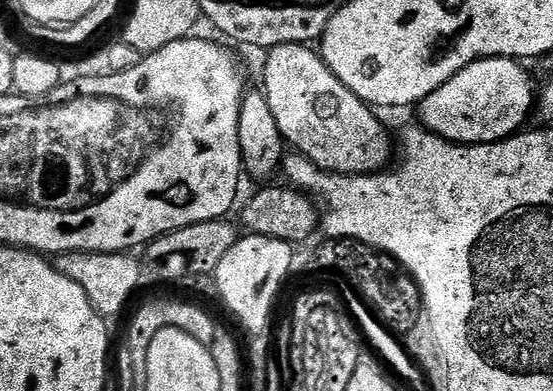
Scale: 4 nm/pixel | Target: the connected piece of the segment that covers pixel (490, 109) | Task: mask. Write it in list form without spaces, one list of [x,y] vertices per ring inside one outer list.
[[[476,59],[421,100],[420,126],[452,143],[497,143],[518,134],[535,106],[533,79],[521,67],[515,59]]]

